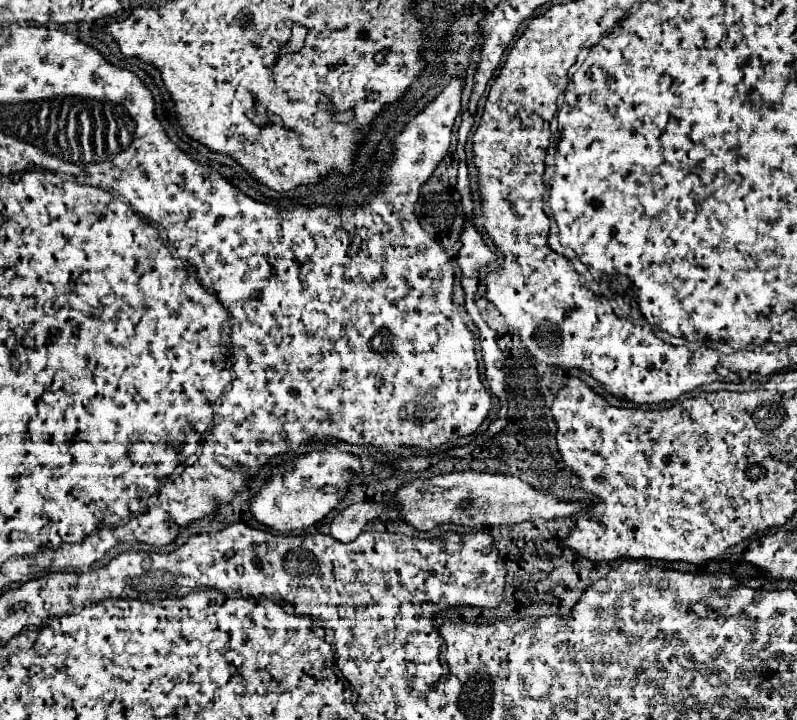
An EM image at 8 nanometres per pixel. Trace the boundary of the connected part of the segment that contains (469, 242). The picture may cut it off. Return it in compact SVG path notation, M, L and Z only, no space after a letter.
M472 223L464 225L460 233L460 241L462 241L462 249L456 261L466 277L476 277L480 267L486 267L490 261L496 259L496 255L486 247L486 243L482 241L480 233L474 229Z

